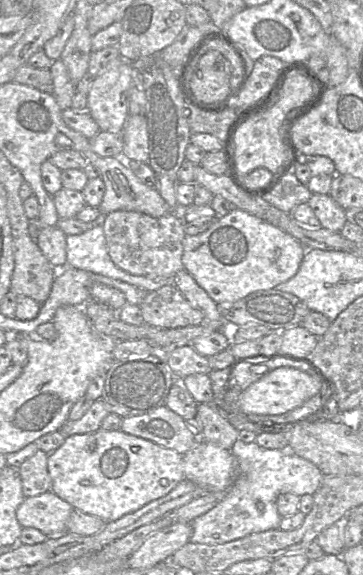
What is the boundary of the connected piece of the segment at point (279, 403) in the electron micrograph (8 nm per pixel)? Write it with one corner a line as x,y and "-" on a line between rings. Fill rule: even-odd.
280,367
252,383
239,397
237,409
245,414
281,415
321,392
317,377
294,367

